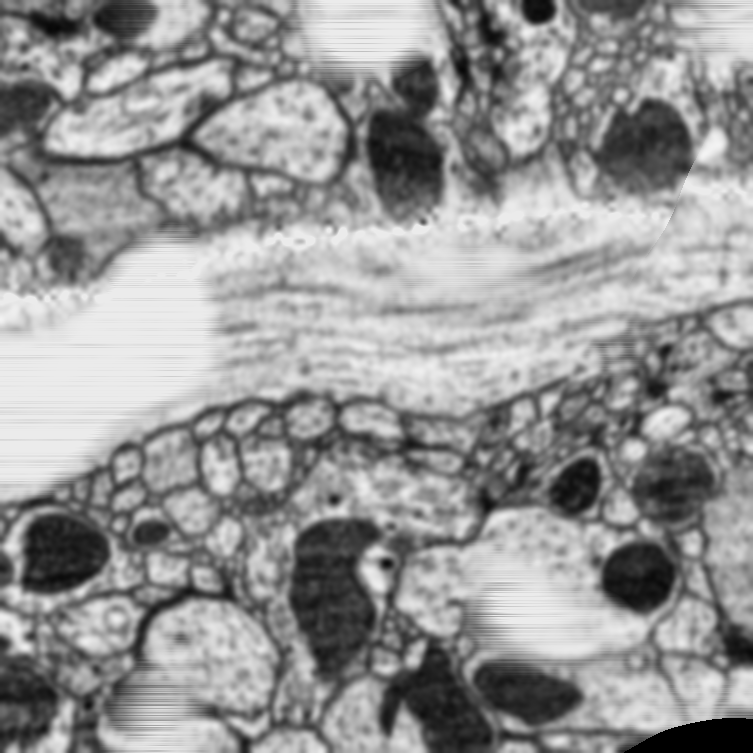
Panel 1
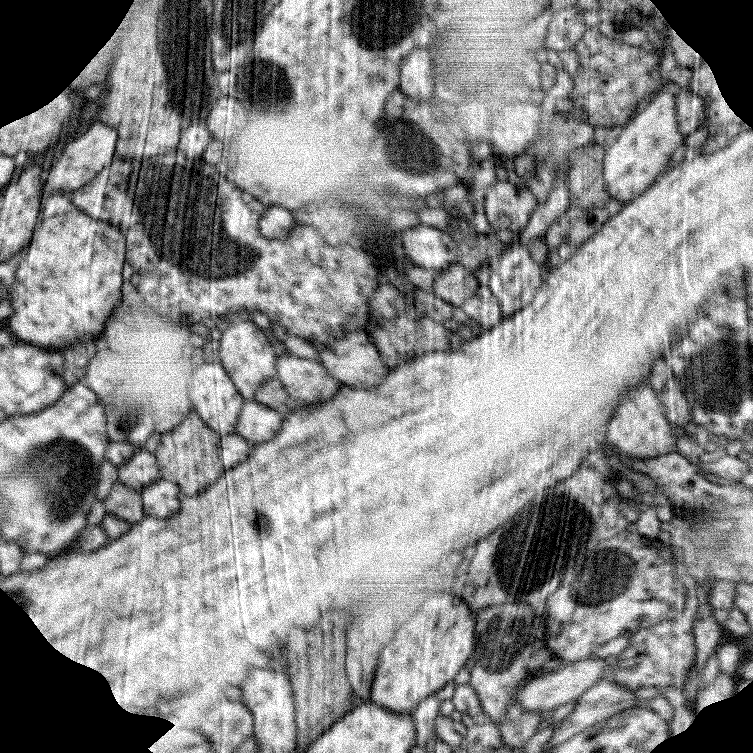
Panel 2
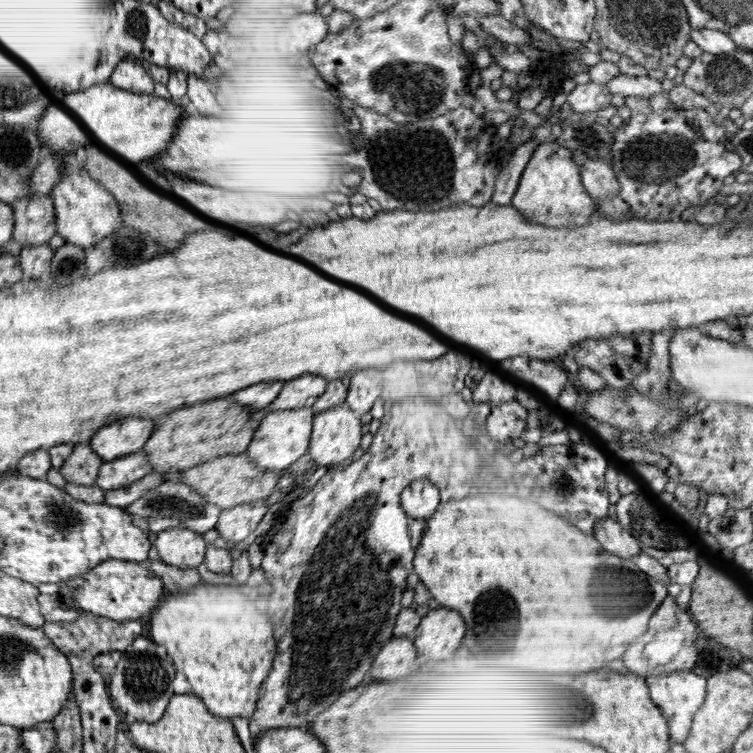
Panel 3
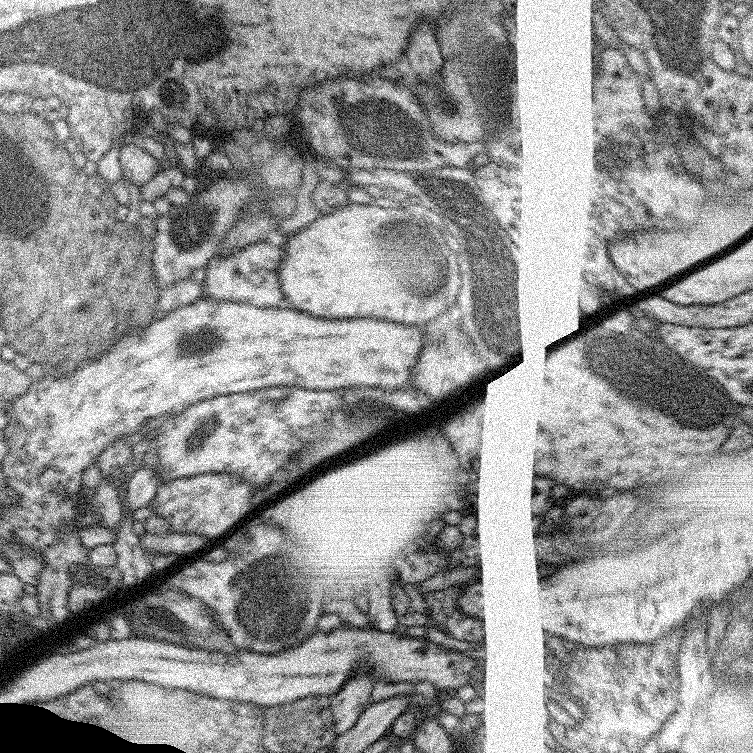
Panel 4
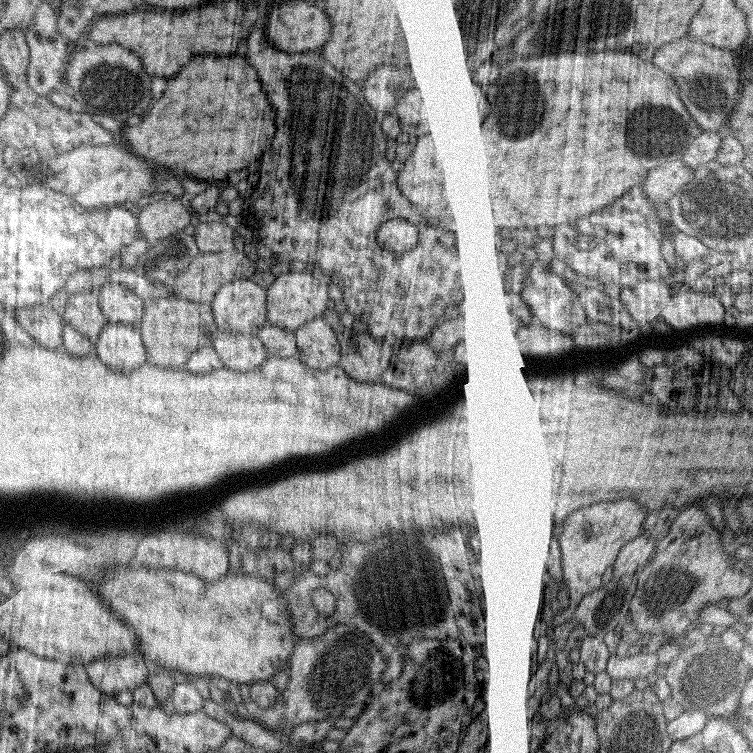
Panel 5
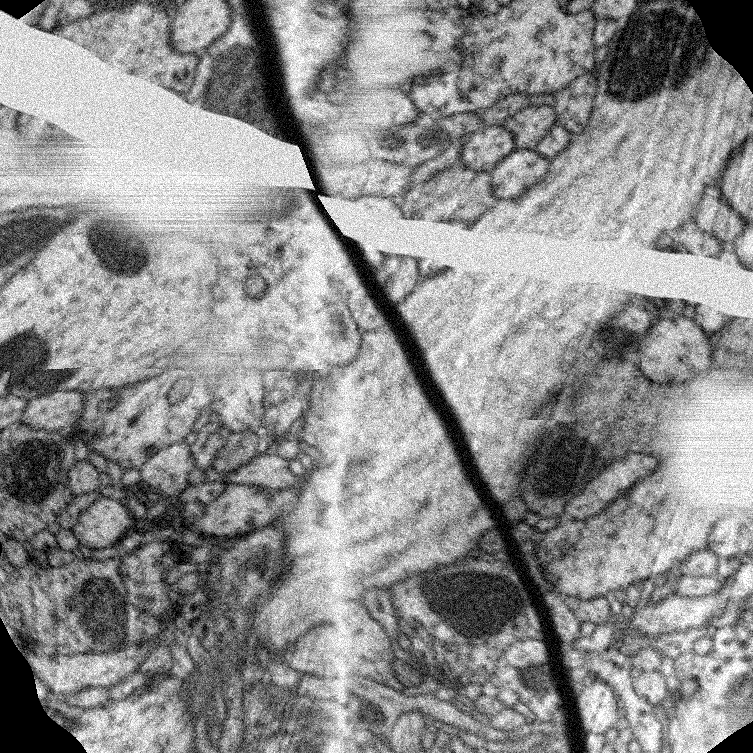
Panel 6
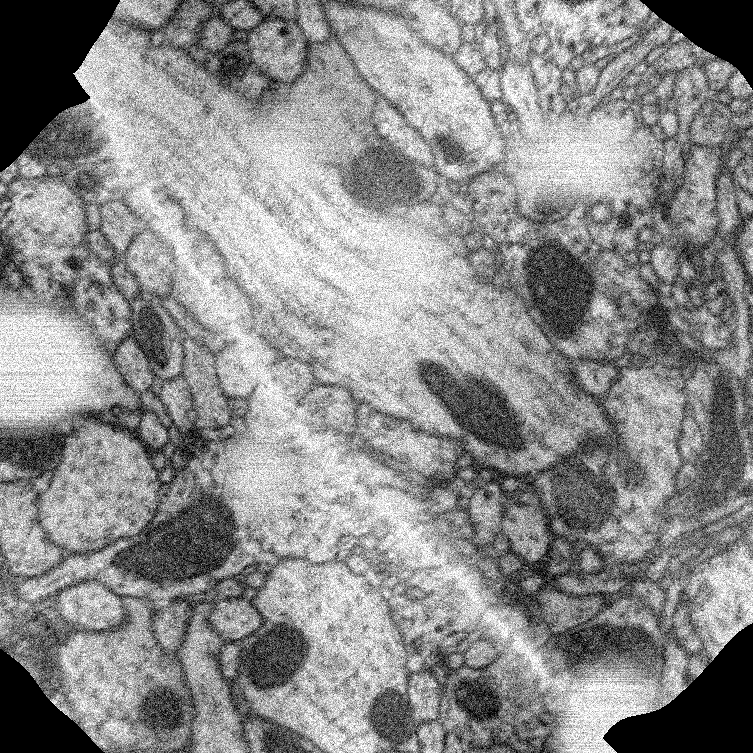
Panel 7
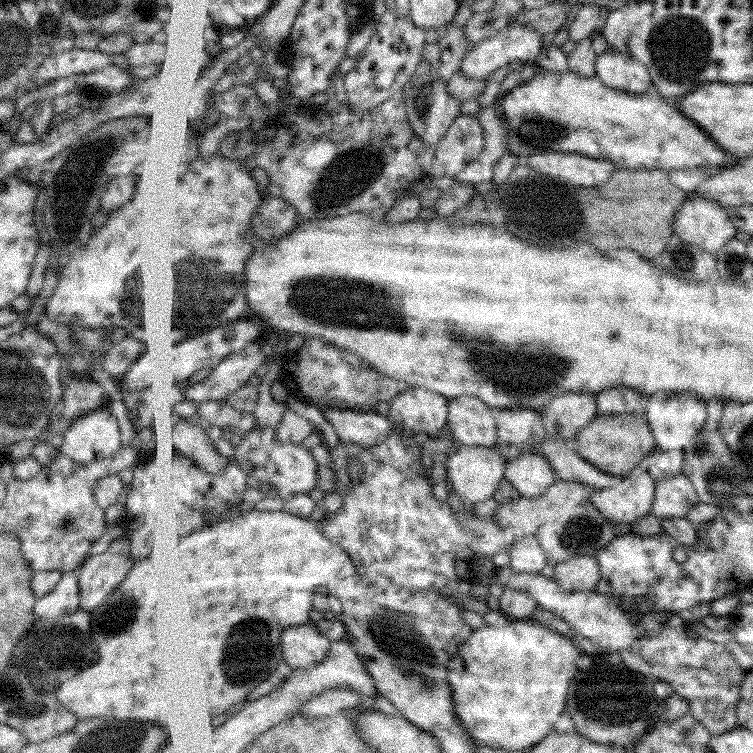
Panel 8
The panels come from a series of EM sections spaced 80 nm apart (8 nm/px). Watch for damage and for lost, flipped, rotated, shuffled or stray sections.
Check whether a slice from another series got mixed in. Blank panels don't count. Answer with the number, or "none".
4

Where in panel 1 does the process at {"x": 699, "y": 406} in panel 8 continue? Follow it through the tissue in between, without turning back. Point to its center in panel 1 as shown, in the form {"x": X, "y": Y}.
{"x": 127, "y": 465}

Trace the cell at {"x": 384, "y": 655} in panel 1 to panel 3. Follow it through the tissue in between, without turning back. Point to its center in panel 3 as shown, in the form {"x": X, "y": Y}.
{"x": 395, "y": 662}

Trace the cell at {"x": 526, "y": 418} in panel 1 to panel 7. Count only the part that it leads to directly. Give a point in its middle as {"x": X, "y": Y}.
{"x": 484, "y": 508}

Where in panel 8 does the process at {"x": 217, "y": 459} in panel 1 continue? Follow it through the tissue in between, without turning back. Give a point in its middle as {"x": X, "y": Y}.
{"x": 530, "y": 475}

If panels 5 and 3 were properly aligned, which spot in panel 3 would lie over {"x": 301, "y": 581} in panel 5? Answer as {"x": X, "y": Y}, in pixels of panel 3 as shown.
{"x": 341, "y": 194}

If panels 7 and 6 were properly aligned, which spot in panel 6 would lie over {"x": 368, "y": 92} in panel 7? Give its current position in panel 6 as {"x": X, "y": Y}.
{"x": 660, "y": 448}

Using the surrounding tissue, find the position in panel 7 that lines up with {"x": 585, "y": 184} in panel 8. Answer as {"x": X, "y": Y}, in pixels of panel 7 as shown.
{"x": 382, "y": 135}

